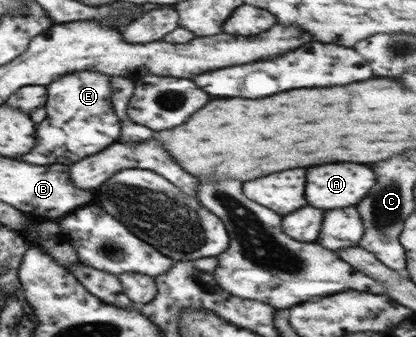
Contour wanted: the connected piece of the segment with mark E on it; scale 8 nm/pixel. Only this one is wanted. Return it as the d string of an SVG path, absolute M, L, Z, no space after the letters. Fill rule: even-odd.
M77 72L63 76L46 86L49 100L45 104L47 118L37 126L37 142L31 154L21 156L23 162L47 164L75 164L81 158L101 152L121 136L121 124L111 108L109 78L99 72Z

